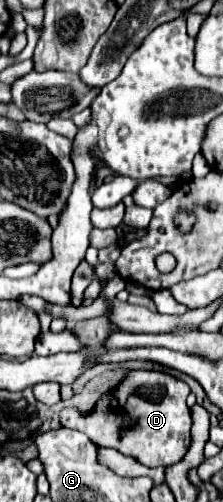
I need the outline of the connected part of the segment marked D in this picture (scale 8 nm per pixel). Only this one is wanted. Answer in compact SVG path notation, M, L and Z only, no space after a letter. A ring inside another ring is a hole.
M129 371L111 393L97 399L93 409L81 411L79 407L67 407L61 411L59 421L61 427L85 433L99 447L113 447L147 467L171 467L185 457L191 443L191 411L185 403L189 393L189 385L167 373ZM113 401L129 415L129 427L123 427L123 419L113 411Z

